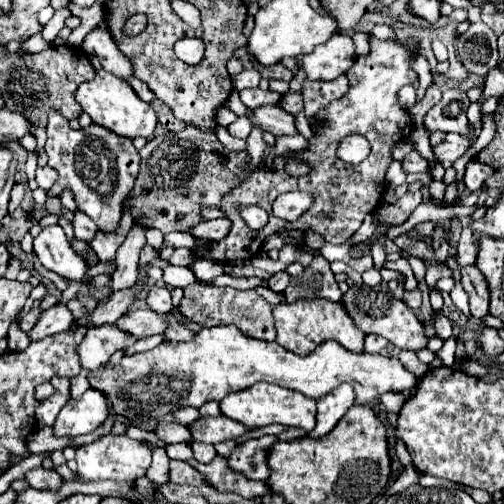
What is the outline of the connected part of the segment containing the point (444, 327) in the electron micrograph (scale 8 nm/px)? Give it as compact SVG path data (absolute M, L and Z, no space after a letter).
M437 314L437 320L435 320L435 332L437 332L437 338L441 338L443 342L451 338L451 322L449 322L443 314Z

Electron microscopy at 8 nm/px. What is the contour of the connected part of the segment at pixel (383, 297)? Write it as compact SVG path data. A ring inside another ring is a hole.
M387 282L377 284L375 288L371 286L361 286L361 284L351 284L349 290L343 294L341 304L345 308L345 312L353 318L355 326L359 330L363 330L365 334L377 334L387 338L391 344L395 344L401 350L421 350L427 344L427 338L423 334L423 324L421 320L415 316L415 312L401 300L397 300L393 296L393 292L387 288Z

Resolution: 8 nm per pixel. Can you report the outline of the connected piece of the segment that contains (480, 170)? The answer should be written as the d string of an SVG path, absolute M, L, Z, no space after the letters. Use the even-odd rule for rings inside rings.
M469 162L467 168L465 168L465 176L463 176L463 182L465 182L465 188L471 190L471 192L479 192L483 182L493 174L495 170L491 166L485 166L481 162Z

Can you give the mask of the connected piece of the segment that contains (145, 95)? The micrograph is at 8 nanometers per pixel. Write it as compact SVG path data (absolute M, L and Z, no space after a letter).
M131 78L128 80L128 83L143 101L150 103L153 99L156 98L153 92L149 90L149 87L139 79Z

